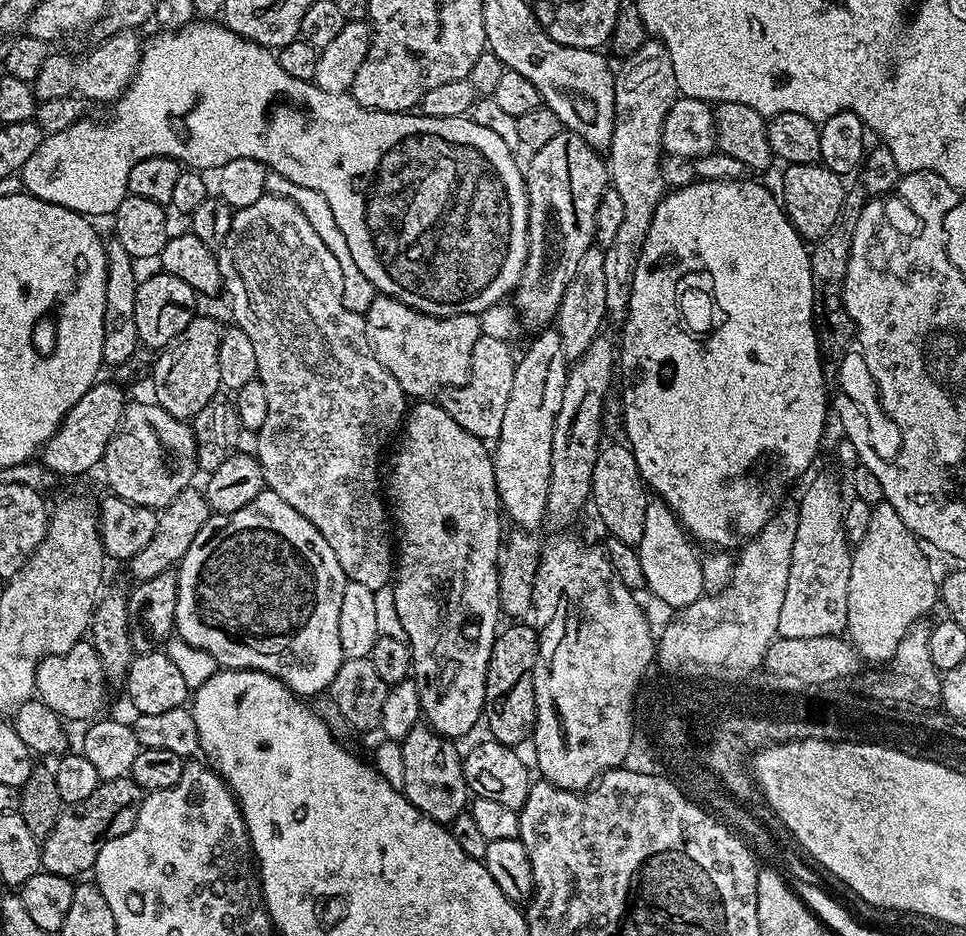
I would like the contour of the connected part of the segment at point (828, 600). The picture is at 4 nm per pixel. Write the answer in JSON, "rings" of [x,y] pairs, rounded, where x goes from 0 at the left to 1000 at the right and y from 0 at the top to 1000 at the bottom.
{"rings":[[[857,506],[845,507],[826,534],[825,543],[826,565],[804,678],[816,682],[871,678],[877,667],[882,588],[874,564],[874,534],[864,513]]]}

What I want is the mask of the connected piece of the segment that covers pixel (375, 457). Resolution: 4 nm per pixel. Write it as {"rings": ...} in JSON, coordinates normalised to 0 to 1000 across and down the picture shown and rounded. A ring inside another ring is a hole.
{"rings":[[[275,207],[271,212],[267,212],[267,216],[263,216],[260,220],[245,222],[241,225],[240,245],[238,250],[234,250],[226,277],[231,311],[236,312],[236,321],[240,324],[240,338],[244,341],[241,342],[243,349],[254,354],[256,360],[259,361],[260,369],[263,370],[267,407],[275,417],[275,451],[272,451],[269,459],[264,463],[263,486],[271,498],[276,525],[288,528],[288,532],[292,532],[292,536],[300,536],[300,541],[304,541],[304,545],[308,545],[308,549],[313,549],[313,553],[320,556],[329,566],[329,571],[333,571],[333,575],[337,575],[337,579],[342,579],[342,588],[346,588],[346,593],[350,596],[350,605],[354,605],[354,609],[360,614],[360,619],[365,625],[374,624],[375,627],[381,628],[382,634],[403,627],[408,615],[408,573],[404,567],[404,547],[395,533],[394,522],[391,520],[391,510],[395,504],[395,488],[399,486],[404,471],[413,463],[418,452],[420,424],[416,412],[412,412],[412,408],[408,408],[404,395],[400,395],[400,391],[395,391],[395,387],[391,387],[381,360],[380,341],[374,334],[358,331],[358,323],[354,323],[354,284],[350,284],[350,276],[346,276],[346,271],[342,271],[337,259],[333,259],[333,254],[329,254],[325,241],[321,241],[317,229],[313,229],[313,224],[308,224],[308,220],[304,216],[291,209]]]}

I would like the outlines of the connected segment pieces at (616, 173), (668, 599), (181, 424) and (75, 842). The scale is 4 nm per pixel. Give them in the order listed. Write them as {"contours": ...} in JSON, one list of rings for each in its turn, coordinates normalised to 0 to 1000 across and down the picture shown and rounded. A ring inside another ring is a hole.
{"contours":[[[[678,41],[668,43],[656,58],[645,61],[643,73],[637,74],[638,91],[636,92],[636,118],[634,119],[634,151],[627,160],[629,187],[633,200],[640,203],[646,217],[648,233],[644,237],[640,251],[633,265],[625,266],[627,281],[627,331],[630,343],[645,344],[650,339],[650,324],[656,288],[660,284],[660,276],[665,271],[665,263],[669,259],[669,250],[673,248],[673,237],[677,233],[677,224],[689,208],[689,198],[684,179],[687,153],[685,152],[685,135],[689,130],[689,122],[694,122],[694,113],[702,105],[700,84],[698,83],[698,66],[694,66],[694,53],[687,46]]],[[[674,531],[669,543],[669,557],[665,579],[659,583],[668,625],[671,630],[698,652],[708,650],[724,641],[730,634],[727,603],[716,585],[700,550],[683,531]]],[[[134,431],[118,468],[114,468],[110,476],[107,500],[108,509],[116,520],[113,521],[115,529],[158,545],[171,543],[184,532],[186,526],[197,520],[199,507],[205,504],[199,454],[172,442],[164,431]]],[[[131,828],[104,837],[101,844],[97,844],[97,848],[93,848],[87,859],[67,862],[60,874],[60,882],[56,882],[56,887],[45,894],[41,907],[45,931],[71,938],[83,938],[79,936],[86,932],[94,933],[99,926],[99,918],[106,904],[139,884],[150,849],[149,843],[144,842],[136,828]]]]}

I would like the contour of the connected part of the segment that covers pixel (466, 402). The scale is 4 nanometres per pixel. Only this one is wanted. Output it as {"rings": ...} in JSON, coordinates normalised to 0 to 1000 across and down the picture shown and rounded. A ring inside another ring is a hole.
{"rings":[[[498,358],[495,365],[491,365],[491,378],[489,379],[489,405],[479,410],[477,415],[466,415],[457,418],[453,431],[491,468],[502,472],[512,472],[520,459],[520,446],[524,439],[524,429],[528,426],[528,417],[532,413],[532,395],[535,381],[530,380],[526,373],[526,363]]]}

